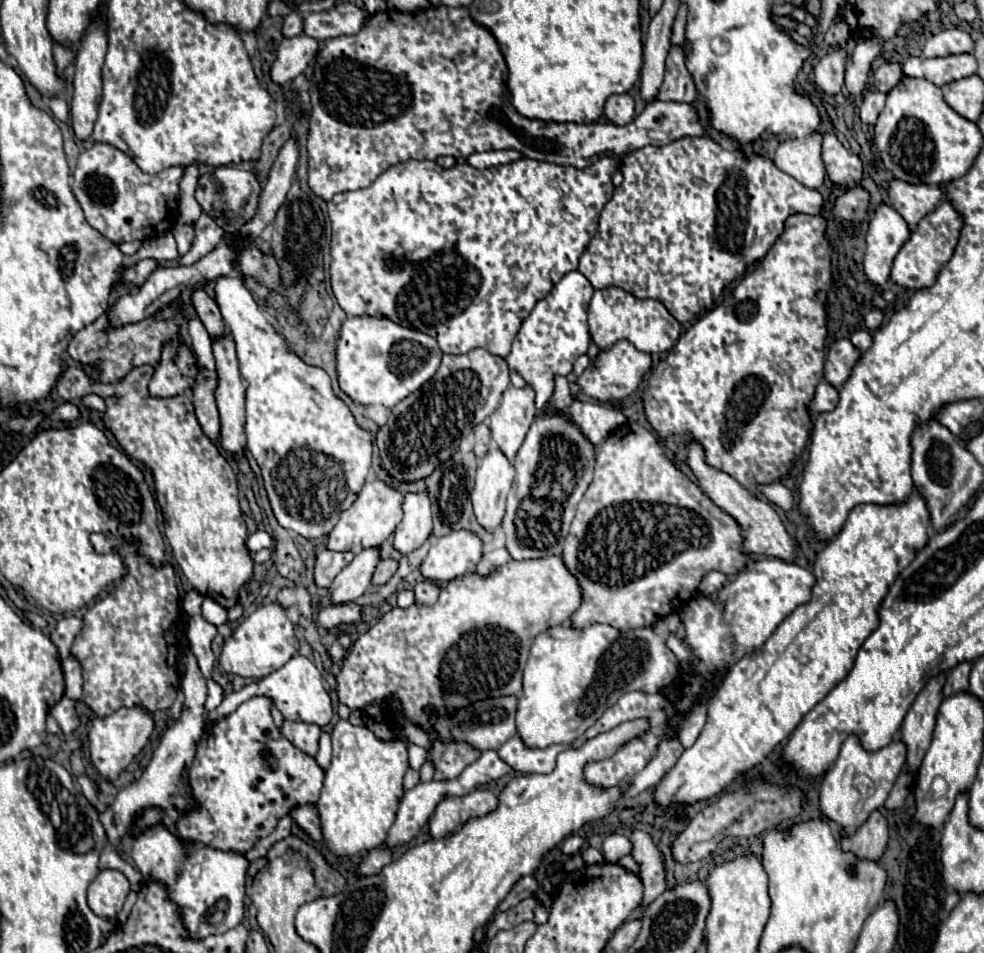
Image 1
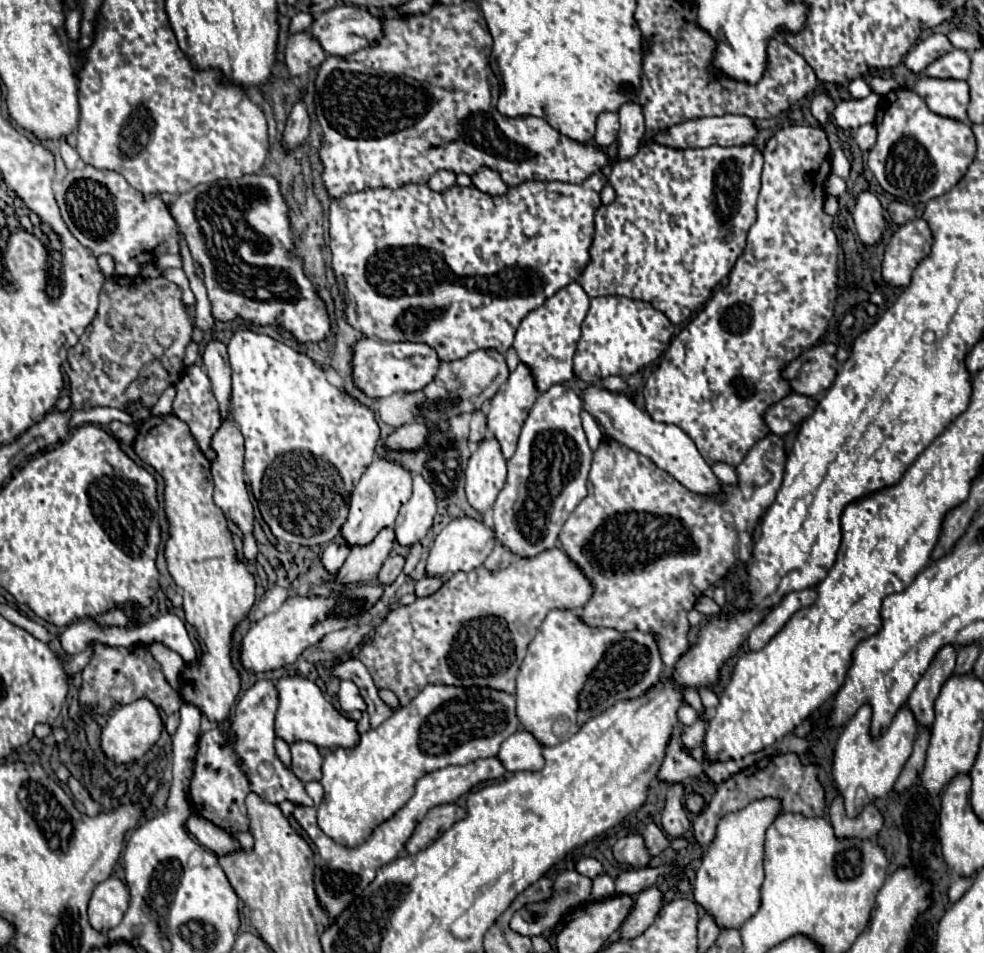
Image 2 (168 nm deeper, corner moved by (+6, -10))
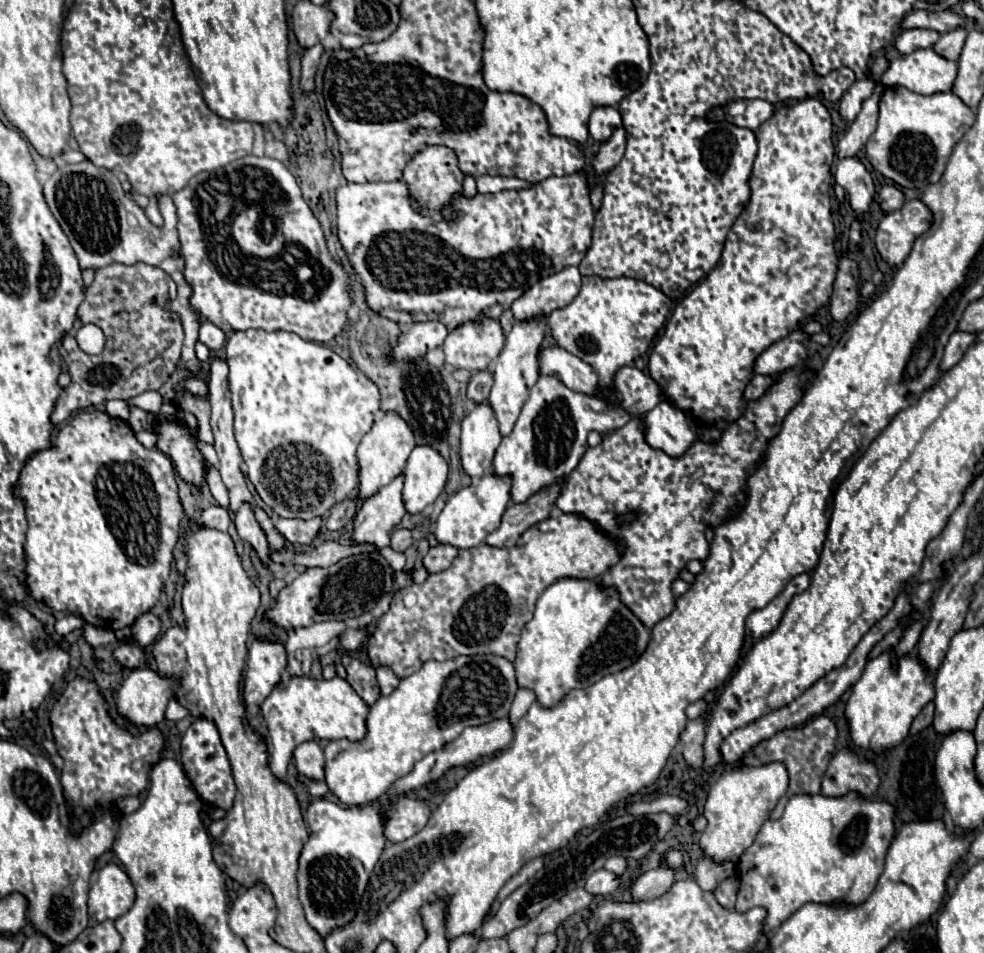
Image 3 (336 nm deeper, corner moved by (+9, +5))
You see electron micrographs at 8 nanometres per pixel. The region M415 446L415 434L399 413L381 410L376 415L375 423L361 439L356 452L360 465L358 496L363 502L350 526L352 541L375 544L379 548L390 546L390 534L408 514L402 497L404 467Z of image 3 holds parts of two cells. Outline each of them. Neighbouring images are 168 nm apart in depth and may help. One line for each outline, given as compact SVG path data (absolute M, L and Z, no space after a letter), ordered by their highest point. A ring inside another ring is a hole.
M381 410L376 415L375 423L372 424L371 430L361 439L356 452L360 465L360 485L358 487L360 499L367 499L369 496L373 496L380 488L383 488L393 478L396 478L399 473L404 473L408 456L415 446L415 434L406 420L403 420L399 413L392 410Z
M399 473L376 494L363 499L352 520L351 539L357 543L390 546L390 534L408 514L403 502L404 473Z

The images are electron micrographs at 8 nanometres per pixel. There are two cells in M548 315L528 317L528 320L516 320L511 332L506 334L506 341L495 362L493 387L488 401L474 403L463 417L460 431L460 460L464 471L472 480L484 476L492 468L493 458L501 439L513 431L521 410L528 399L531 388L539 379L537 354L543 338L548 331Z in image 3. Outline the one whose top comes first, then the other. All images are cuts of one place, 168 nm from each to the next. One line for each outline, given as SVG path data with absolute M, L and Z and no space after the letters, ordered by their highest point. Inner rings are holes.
M540 315L528 317L528 320L516 320L511 332L506 334L503 349L492 364L494 381L488 401L495 413L502 437L508 436L513 431L530 390L539 379L537 354L546 331L549 330L547 317L548 315Z
M489 401L474 403L463 417L460 431L460 460L472 480L492 468L502 435Z

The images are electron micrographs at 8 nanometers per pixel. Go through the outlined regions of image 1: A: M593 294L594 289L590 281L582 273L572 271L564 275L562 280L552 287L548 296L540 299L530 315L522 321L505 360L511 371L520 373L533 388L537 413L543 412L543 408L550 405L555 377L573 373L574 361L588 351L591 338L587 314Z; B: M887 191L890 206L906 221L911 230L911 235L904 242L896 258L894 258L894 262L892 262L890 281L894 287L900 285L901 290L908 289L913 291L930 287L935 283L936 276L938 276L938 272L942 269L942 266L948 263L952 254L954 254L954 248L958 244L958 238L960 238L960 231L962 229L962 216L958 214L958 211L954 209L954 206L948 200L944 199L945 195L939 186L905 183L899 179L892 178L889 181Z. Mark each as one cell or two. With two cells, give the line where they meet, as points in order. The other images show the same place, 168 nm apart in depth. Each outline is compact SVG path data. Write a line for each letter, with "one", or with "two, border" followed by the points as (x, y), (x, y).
A: one
B: two, border (943, 198), (927, 214), (911, 230)

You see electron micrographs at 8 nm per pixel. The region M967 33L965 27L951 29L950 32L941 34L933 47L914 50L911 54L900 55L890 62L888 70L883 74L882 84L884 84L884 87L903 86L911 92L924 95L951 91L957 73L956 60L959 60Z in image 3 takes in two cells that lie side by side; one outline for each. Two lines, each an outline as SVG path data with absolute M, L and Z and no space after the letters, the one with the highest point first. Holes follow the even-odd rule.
M965 27L951 29L950 32L945 32L940 35L939 40L935 41L932 47L937 54L944 56L947 60L959 60L959 55L965 44L968 31Z
M931 47L914 50L891 61L882 84L884 87L903 86L911 92L930 95L951 91L956 73L956 61L947 60Z

